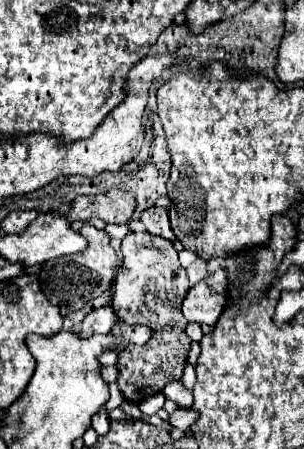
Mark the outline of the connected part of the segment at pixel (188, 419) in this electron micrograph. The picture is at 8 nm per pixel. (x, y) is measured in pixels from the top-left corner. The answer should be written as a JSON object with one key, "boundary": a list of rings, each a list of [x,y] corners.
{"boundary":[[[179,408],[179,410],[175,410],[171,416],[169,416],[169,422],[175,426],[175,428],[179,428],[179,430],[189,430],[191,426],[193,426],[193,422],[197,420],[197,412],[195,410],[191,410],[191,408]]]}

